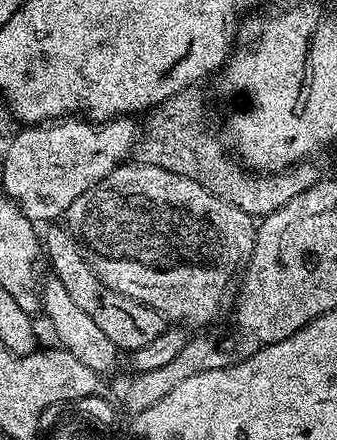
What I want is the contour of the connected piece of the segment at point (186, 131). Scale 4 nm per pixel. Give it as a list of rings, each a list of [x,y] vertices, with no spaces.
[[[191,87],[189,89],[185,89],[184,91],[180,91],[176,95],[172,95],[168,99],[164,99],[164,103],[160,103],[159,105],[155,105],[153,109],[149,110],[145,114],[144,120],[146,122],[141,122],[140,125],[140,136],[135,140],[134,148],[132,150],[132,157],[137,164],[140,165],[151,165],[152,167],[160,167],[164,171],[172,171],[172,175],[184,175],[184,179],[193,179],[195,183],[200,183],[200,187],[204,187],[204,191],[212,191],[212,195],[216,195],[220,199],[224,199],[224,203],[232,203],[232,207],[240,207],[240,211],[244,211],[250,217],[255,219],[261,219],[266,217],[272,211],[276,211],[280,207],[284,207],[284,203],[288,203],[288,199],[292,199],[296,195],[300,195],[300,191],[308,191],[308,187],[312,187],[314,184],[318,182],[320,179],[320,173],[318,173],[318,169],[313,164],[315,163],[313,160],[307,159],[299,164],[292,165],[288,169],[283,169],[281,173],[277,175],[255,175],[251,170],[247,169],[245,165],[242,164],[241,160],[227,146],[224,144],[223,138],[221,136],[218,137],[216,134],[210,130],[210,121],[206,118],[206,97],[201,93],[201,88]]]

